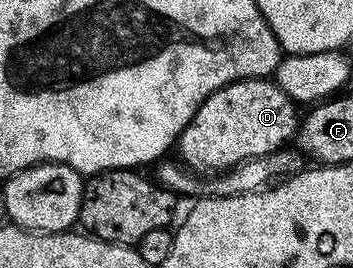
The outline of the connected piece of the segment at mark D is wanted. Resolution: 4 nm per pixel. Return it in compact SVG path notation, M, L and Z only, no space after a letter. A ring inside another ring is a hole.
M250 77L235 81L210 95L190 119L178 142L179 160L193 174L216 175L258 155L275 153L295 138L297 102L276 86L275 80Z

